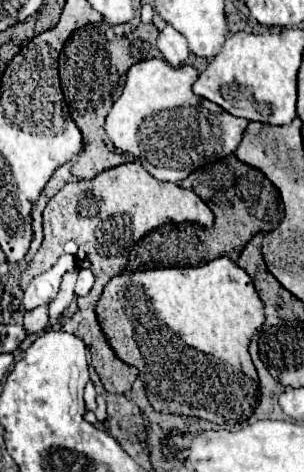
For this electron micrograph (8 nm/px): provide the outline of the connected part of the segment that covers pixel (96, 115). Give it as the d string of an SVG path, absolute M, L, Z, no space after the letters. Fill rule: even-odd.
M92 24L82 30L78 30L64 46L64 60L60 58L60 84L62 94L68 104L68 114L76 122L76 126L82 132L84 150L78 154L78 158L72 164L72 176L78 180L94 178L96 174L114 168L118 164L134 162L136 158L128 154L120 154L112 142L108 140L104 132L104 118L110 112L112 104L118 100L124 88L126 72L132 64L160 58L160 50L156 46L158 28L150 24L138 24L130 34L116 38L112 30L106 24Z

